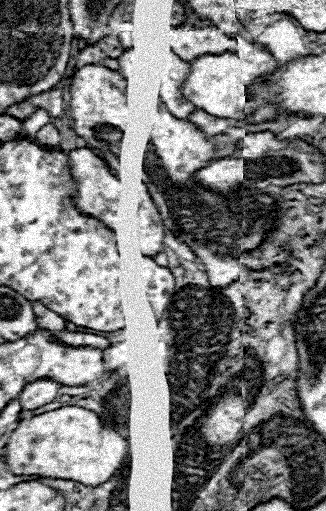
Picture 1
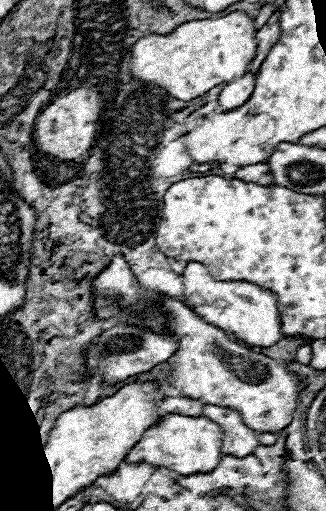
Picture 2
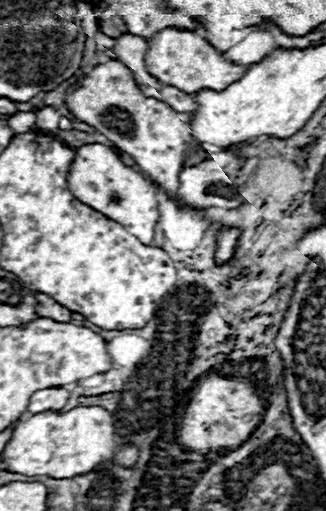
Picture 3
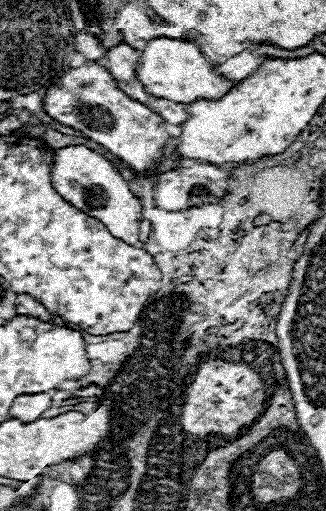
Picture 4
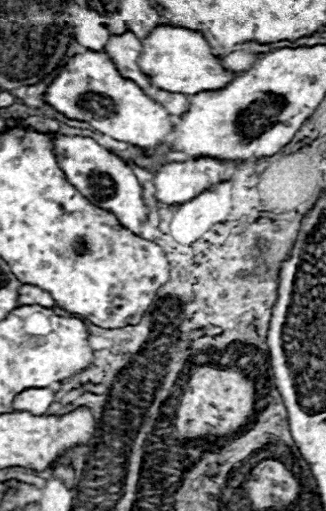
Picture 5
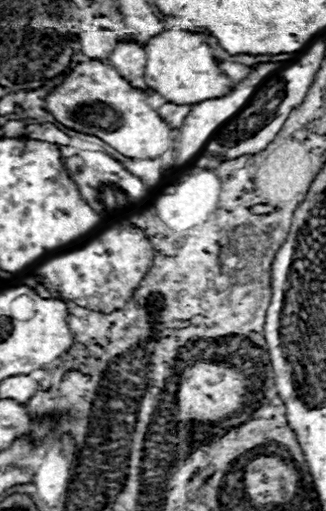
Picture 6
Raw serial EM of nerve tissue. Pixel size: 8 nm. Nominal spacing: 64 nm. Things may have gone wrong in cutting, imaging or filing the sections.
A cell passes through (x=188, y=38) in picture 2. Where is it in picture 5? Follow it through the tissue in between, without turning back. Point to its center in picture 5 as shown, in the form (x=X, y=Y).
(x=16, y=439)

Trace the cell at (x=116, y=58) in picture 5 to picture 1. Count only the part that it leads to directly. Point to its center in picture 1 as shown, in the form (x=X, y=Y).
(x=172, y=72)

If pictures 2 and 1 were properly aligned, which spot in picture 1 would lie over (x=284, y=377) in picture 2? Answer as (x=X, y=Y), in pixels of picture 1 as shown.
(x=73, y=114)

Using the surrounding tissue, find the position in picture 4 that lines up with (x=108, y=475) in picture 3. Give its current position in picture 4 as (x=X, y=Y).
(x=110, y=462)

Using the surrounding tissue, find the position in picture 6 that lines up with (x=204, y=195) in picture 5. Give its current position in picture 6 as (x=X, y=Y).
(x=193, y=182)

